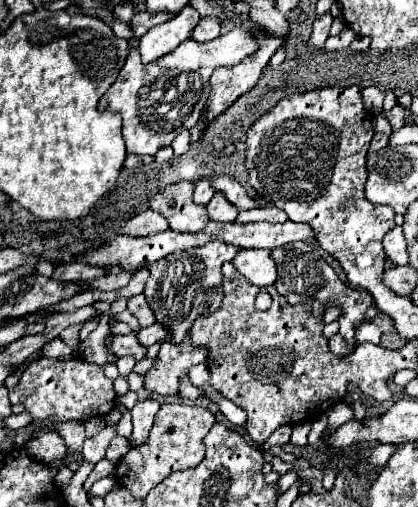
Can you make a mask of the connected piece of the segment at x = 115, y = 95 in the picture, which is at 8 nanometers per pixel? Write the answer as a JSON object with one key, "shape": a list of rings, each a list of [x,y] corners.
{"shape":[[[234,27],[218,39],[206,43],[186,39],[178,49],[150,65],[142,65],[138,49],[130,49],[118,81],[104,93],[98,109],[116,111],[122,115],[122,135],[126,139],[128,153],[156,155],[156,151],[170,145],[182,129],[192,129],[196,125],[210,93],[210,77],[214,69],[232,67],[254,55],[258,47],[260,45],[252,27]]]}

